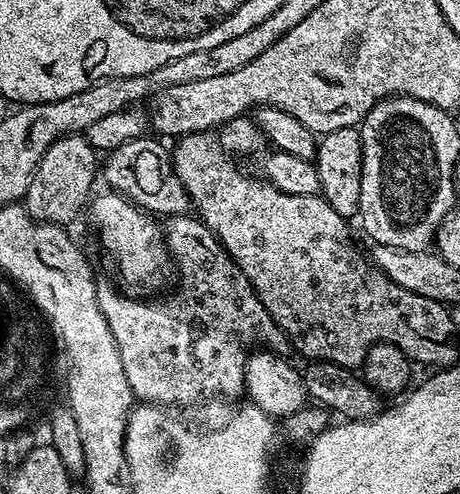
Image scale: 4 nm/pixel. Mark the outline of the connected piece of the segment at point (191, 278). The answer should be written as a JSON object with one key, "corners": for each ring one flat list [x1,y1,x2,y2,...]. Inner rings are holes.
{"corners":[[198,216,170,218,165,225,165,240,174,272,179,272,179,286,168,297,140,299,120,291,114,284,100,284,96,288,101,315,105,315,109,331,113,331,117,351,121,355,121,367,125,367,125,379,129,379,131,392,140,402,164,407,195,405,202,397,242,398,249,351,262,347,268,353,287,357,293,349,291,339,285,335,285,331,281,331,281,327,277,327,273,315,265,311,265,303,261,303,241,267,237,267,210,227]]}

